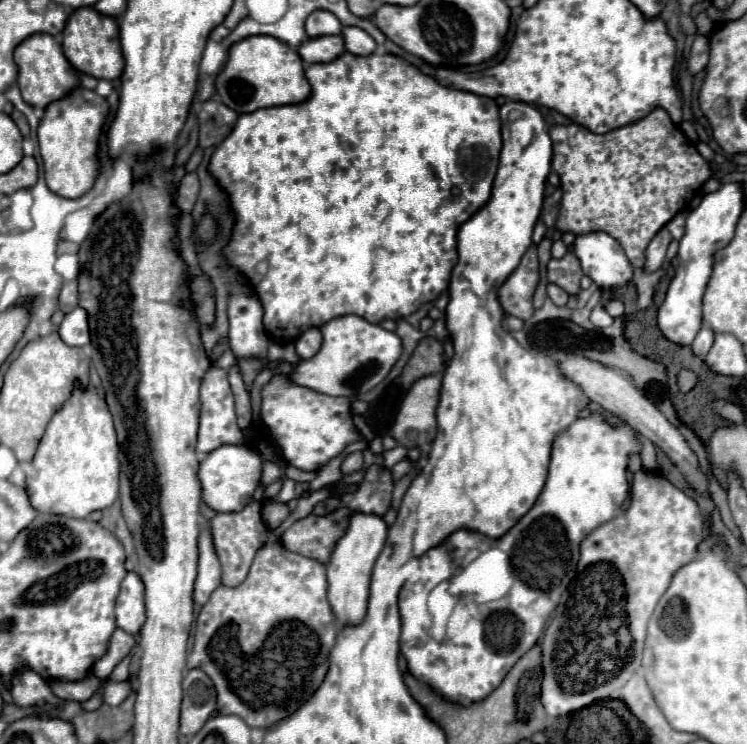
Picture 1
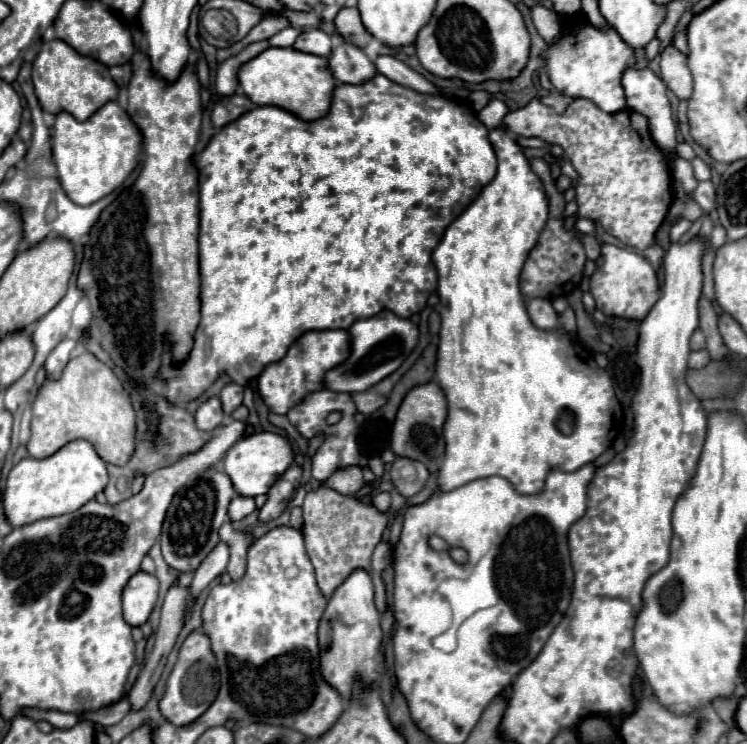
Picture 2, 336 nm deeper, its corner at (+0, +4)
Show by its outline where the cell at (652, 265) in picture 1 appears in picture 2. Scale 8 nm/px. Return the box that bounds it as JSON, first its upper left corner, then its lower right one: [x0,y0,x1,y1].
[691,181,715,211]

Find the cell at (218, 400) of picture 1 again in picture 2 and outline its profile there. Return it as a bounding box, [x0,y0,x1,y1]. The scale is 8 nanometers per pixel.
[195,395,225,431]

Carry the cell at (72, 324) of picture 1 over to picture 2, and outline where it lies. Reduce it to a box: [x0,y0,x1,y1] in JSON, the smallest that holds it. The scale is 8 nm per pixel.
[45,337,77,379]

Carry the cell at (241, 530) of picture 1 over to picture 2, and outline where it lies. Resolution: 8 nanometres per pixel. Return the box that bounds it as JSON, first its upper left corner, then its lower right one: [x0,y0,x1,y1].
[219,521,253,579]

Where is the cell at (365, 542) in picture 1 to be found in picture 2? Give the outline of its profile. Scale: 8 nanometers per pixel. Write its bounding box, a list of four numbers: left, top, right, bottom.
[319,569,383,699]

